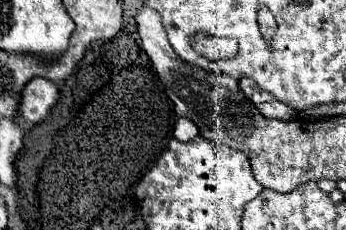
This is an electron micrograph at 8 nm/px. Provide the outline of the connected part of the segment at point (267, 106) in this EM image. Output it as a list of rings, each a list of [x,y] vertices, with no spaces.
[[[239,78],[239,86],[241,90],[247,94],[247,98],[251,100],[251,104],[265,116],[265,118],[275,118],[281,122],[291,122],[295,120],[299,114],[295,110],[291,110],[287,104],[279,102],[273,94],[261,90],[259,86],[255,86],[255,82],[251,78]]]

